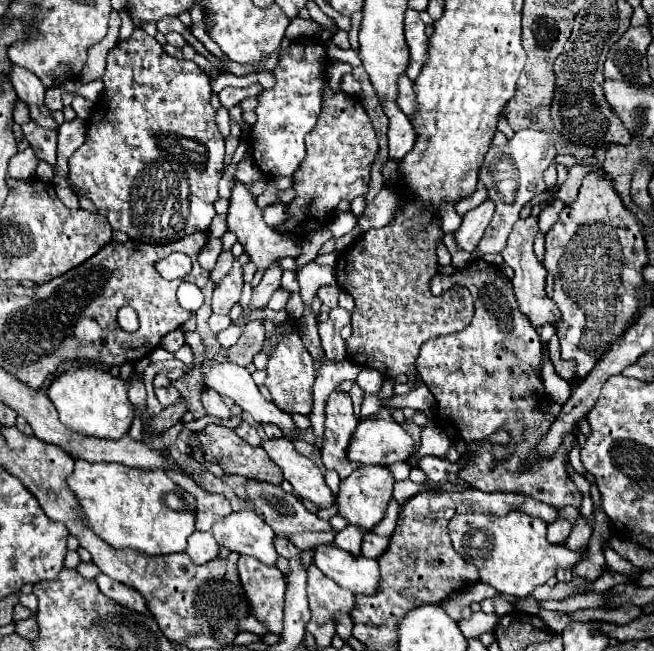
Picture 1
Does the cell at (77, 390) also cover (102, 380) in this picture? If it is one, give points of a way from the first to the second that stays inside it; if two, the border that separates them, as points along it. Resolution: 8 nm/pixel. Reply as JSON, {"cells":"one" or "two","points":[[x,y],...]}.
{"cells":"one","points":[[93,381]]}

